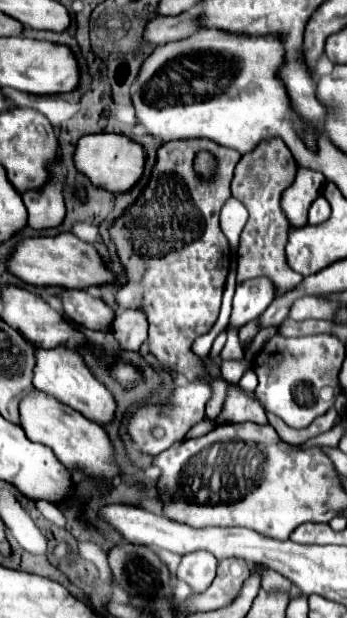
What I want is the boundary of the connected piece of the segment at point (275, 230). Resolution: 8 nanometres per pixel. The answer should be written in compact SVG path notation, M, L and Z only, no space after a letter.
M269 139L259 143L257 149L242 155L236 165L235 177L231 183L233 197L239 199L249 211L249 221L241 233L241 243L237 251L237 283L265 275L271 277L273 283L277 283L277 293L281 295L303 281L303 277L295 273L285 259L289 225L285 215L281 215L281 207L279 207L281 193L295 181L297 169L299 165L289 147L281 139Z

